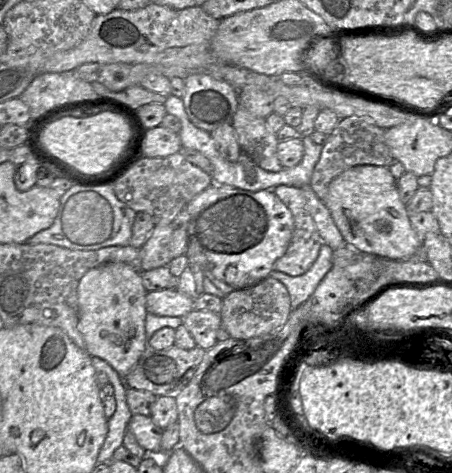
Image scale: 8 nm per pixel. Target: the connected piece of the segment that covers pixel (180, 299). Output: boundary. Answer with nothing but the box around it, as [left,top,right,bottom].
[146,288,193,317]

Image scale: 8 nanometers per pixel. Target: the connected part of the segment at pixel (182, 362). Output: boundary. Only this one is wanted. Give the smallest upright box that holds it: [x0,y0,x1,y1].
[124,344,205,396]

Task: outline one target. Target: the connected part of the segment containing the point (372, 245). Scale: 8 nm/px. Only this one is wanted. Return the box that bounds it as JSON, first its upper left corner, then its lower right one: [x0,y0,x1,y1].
[326,165,422,260]

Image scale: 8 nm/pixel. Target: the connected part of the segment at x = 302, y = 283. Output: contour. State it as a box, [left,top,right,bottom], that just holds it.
[269,243,333,310]

